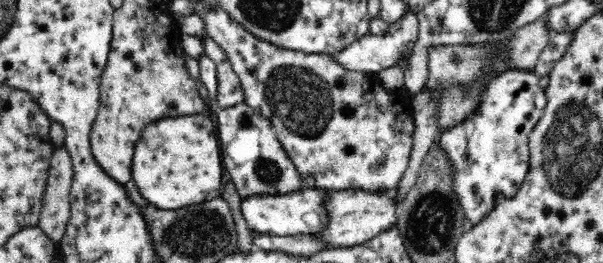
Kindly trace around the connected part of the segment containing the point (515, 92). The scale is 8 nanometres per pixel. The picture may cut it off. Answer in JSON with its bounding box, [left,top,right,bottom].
[437,69,547,224]

